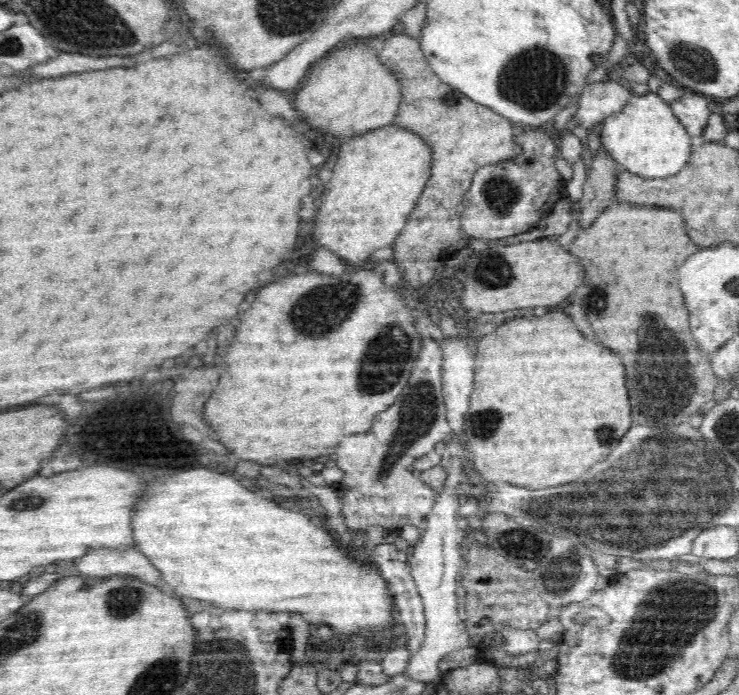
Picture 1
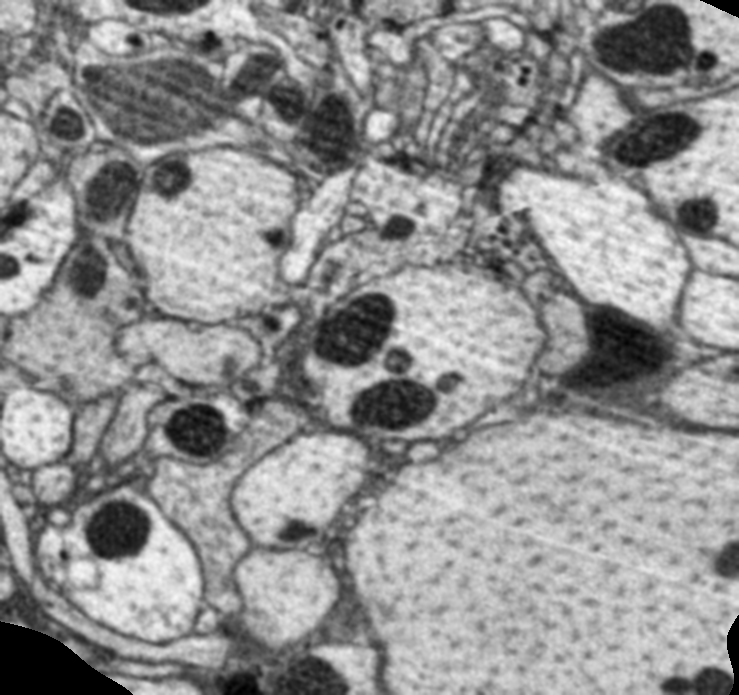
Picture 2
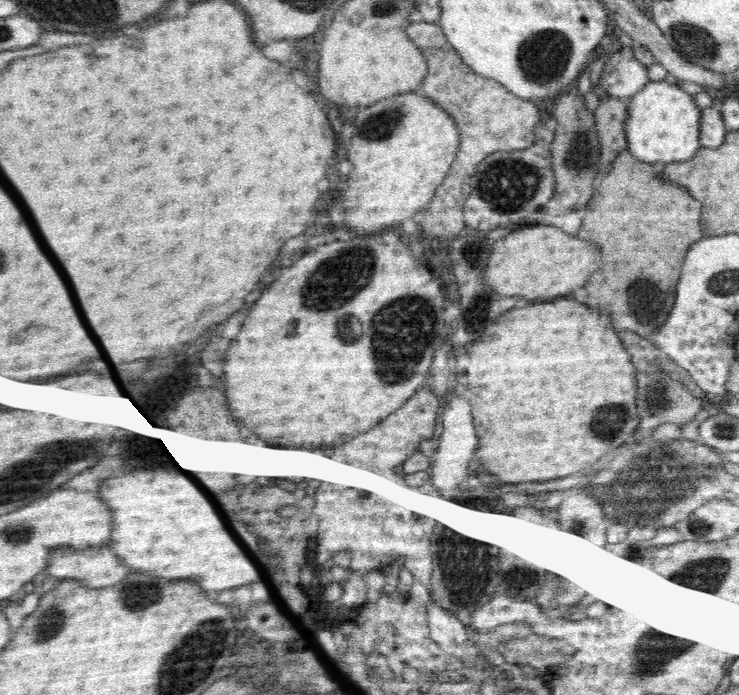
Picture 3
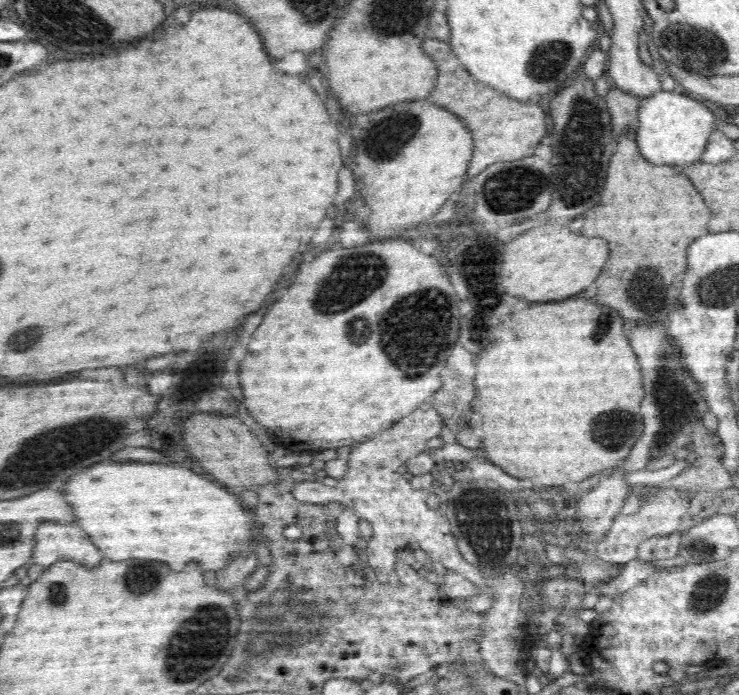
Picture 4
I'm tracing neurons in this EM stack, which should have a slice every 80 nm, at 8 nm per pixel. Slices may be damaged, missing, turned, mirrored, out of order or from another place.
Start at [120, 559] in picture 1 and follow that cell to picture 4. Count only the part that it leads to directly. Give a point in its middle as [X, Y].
[54, 542]

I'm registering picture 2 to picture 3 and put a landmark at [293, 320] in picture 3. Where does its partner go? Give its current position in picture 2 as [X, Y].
[443, 389]

